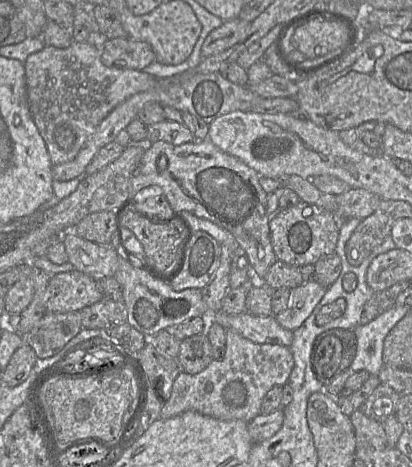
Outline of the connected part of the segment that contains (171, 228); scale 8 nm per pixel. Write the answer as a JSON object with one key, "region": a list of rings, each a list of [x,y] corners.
{"region":[[[126,210],[122,225],[130,230],[143,247],[145,259],[161,275],[167,276],[175,267],[186,230],[179,220],[166,224],[154,224]]]}

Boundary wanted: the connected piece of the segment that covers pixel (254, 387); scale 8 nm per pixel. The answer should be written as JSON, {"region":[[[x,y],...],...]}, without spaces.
{"region":[[[226,330],[226,352],[221,361],[214,360],[200,373],[190,375],[184,371],[175,379],[169,399],[162,407],[160,418],[168,419],[187,411],[221,420],[250,422],[260,414],[267,392],[276,385],[288,383],[294,367],[289,347],[277,344],[257,344]]]}

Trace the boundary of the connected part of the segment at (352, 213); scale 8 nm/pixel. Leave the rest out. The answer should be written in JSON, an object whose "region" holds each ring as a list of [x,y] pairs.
{"region":[[[350,189],[336,197],[338,209],[332,214],[338,221],[339,231],[347,219],[365,219],[372,215],[382,201],[376,194],[364,189]]]}

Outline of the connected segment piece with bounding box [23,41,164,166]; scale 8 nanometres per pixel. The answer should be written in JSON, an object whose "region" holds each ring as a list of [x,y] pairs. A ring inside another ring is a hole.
{"region":[[[72,42],[72,44],[67,47],[67,48],[56,48],[53,46],[45,46],[41,51],[33,53],[31,55],[28,56],[28,58],[26,59],[26,61],[23,63],[24,64],[24,68],[25,68],[25,79],[26,79],[26,90],[27,90],[27,100],[28,100],[28,106],[29,106],[29,110],[31,113],[31,116],[33,118],[33,121],[39,131],[39,134],[41,135],[42,139],[45,142],[48,154],[49,154],[49,158],[50,161],[52,163],[52,165],[60,165],[60,164],[64,164],[67,162],[72,161],[73,159],[75,159],[75,157],[78,155],[79,151],[81,150],[81,148],[84,146],[84,144],[87,142],[87,140],[96,132],[98,126],[101,124],[101,122],[104,120],[104,118],[120,103],[124,102],[125,100],[127,100],[129,97],[131,97],[132,95],[135,95],[137,93],[140,92],[144,92],[147,90],[153,90],[156,82],[159,81],[159,79],[164,79],[164,78],[156,78],[142,70],[134,70],[134,69],[124,69],[124,68],[116,68],[116,67],[108,67],[105,66],[102,61],[101,61],[101,48],[97,48],[95,46],[93,46],[92,44],[90,44],[89,42]]]}

